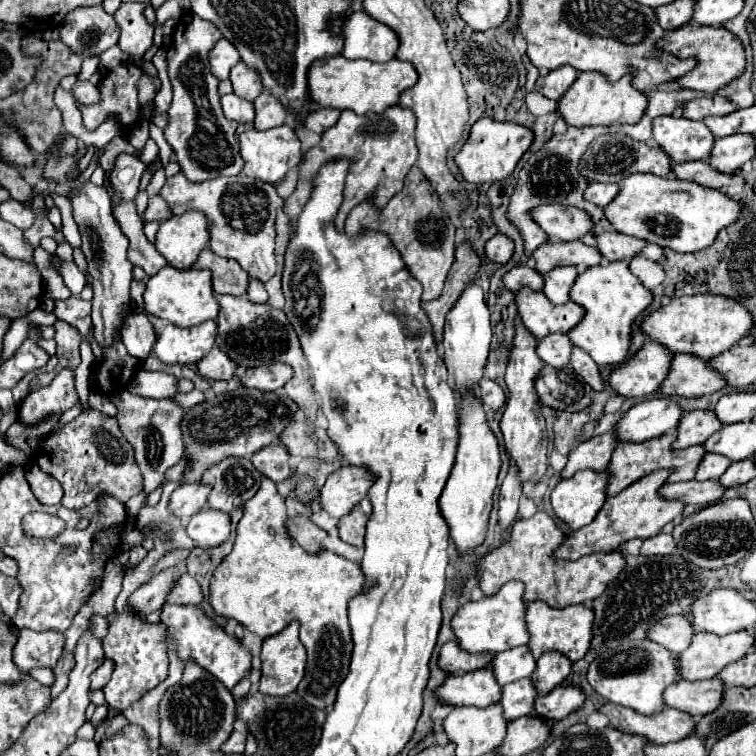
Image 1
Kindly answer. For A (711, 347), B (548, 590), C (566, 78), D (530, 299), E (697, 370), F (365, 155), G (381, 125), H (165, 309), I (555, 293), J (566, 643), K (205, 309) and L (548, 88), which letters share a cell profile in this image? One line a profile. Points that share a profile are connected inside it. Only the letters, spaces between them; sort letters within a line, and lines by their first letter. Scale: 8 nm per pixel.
A
B
C L
D
E
F G
H K
I
J

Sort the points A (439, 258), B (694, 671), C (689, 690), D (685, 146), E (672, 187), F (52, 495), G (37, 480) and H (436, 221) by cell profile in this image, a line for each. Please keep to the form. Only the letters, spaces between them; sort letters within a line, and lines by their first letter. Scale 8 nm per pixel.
A H
B
C
D
E
F G

